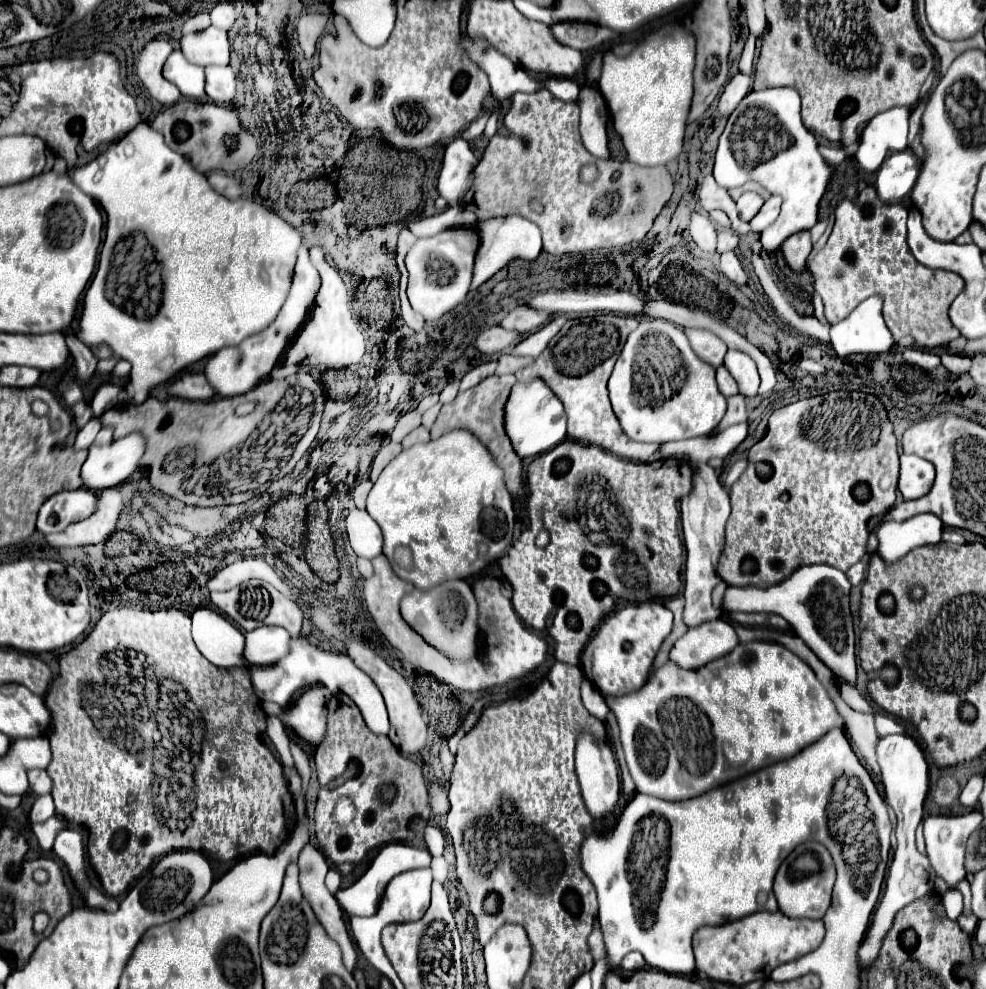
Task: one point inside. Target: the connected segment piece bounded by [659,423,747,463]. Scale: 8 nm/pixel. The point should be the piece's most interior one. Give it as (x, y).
(701, 448)

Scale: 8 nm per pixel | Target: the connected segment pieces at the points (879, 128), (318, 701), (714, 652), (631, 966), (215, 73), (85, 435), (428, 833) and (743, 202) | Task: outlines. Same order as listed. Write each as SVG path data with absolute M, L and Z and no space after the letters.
M895 107L871 119L867 133L855 153L855 161L863 171L879 171L885 155L907 149L909 107Z
M321 687L307 689L293 707L281 711L281 721L285 727L293 729L301 739L311 745L319 745L321 737L325 735L327 725L327 709L325 709L325 695L329 691Z
M707 621L705 625L687 629L687 633L671 649L669 657L683 669L697 669L731 653L737 643L737 633L727 621Z
M629 953L621 961L621 969L623 971L639 971L643 967L645 967L645 959L641 957L641 953Z
M205 67L205 93L213 103L231 103L235 97L235 73L231 67Z
M97 419L89 421L89 423L77 433L77 439L75 439L73 449L75 449L75 451L79 451L79 449L87 449L87 447L95 441L95 435L99 433L99 429L101 429L101 425L97 423Z
M427 825L425 827L425 843L427 843L427 849L431 851L431 855L439 857L445 847L445 831Z
M753 191L743 193L743 195L739 197L739 201L737 201L739 217L741 217L743 221L751 221L751 217L761 209L761 205L763 205L763 199L761 199L757 193L753 193Z

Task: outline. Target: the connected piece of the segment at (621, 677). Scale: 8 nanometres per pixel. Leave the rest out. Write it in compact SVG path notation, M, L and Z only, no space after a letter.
M655 601L639 603L637 607L629 605L611 613L581 653L581 667L585 677L603 697L619 697L631 693L631 689L639 689L647 681L653 659L665 637L671 633L671 627L673 613Z

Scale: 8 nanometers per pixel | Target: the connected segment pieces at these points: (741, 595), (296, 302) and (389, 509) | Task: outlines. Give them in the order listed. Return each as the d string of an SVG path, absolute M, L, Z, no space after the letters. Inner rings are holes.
M805 565L795 569L787 579L767 589L763 587L727 587L723 595L721 609L725 613L773 613L781 615L797 637L813 649L813 653L835 673L837 679L843 679L855 687L857 665L855 659L855 633L853 615L849 611L849 589L851 583L843 571L831 565ZM825 599L835 599L835 611L843 615L825 615Z
M301 247L297 253L297 265L295 265L295 275L293 275L293 285L291 291L277 315L277 319L263 329L257 335L251 335L247 339L241 341L241 345L237 347L223 347L219 349L205 365L205 375L209 379L209 383L219 391L221 397L233 397L233 395L241 395L247 393L249 389L253 389L263 377L267 377L271 373L271 369L275 367L275 363L279 361L281 353L287 349L289 339L295 337L297 329L303 325L303 321L307 319L307 313L313 305L313 297L317 295L317 289L321 285L319 273L317 269L311 265L307 249Z
M451 431L435 441L401 451L375 481L367 497L367 511L383 531L383 553L395 575L423 591L451 579L481 575L511 543L515 527L513 499L505 489L501 469L493 465L493 457L489 457L489 451L477 437L465 431Z

